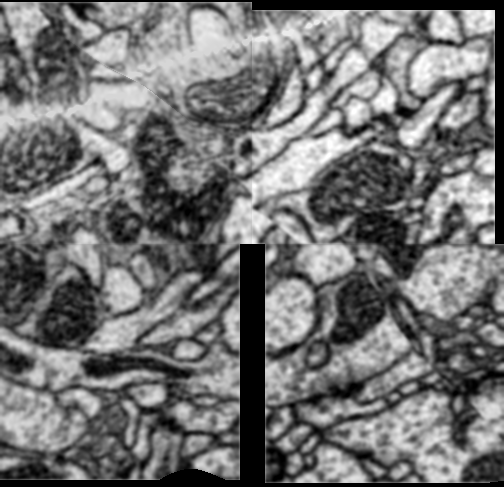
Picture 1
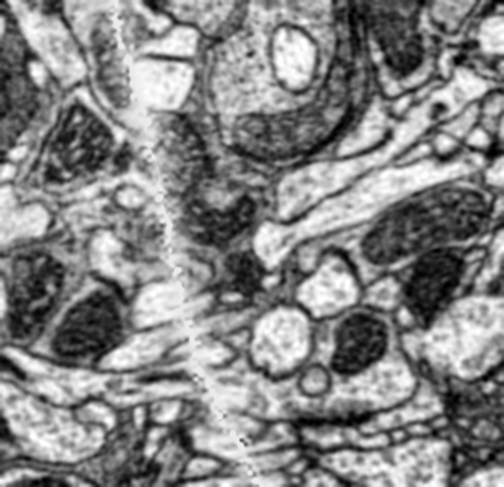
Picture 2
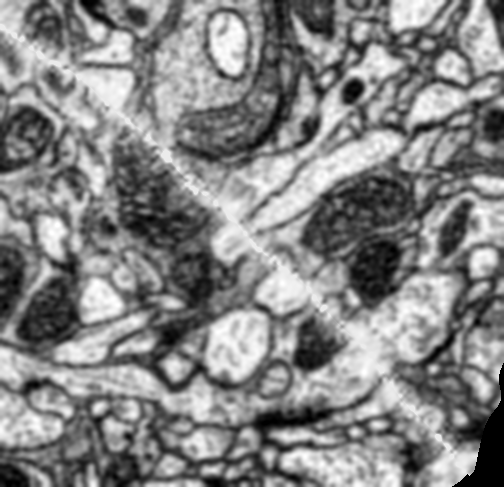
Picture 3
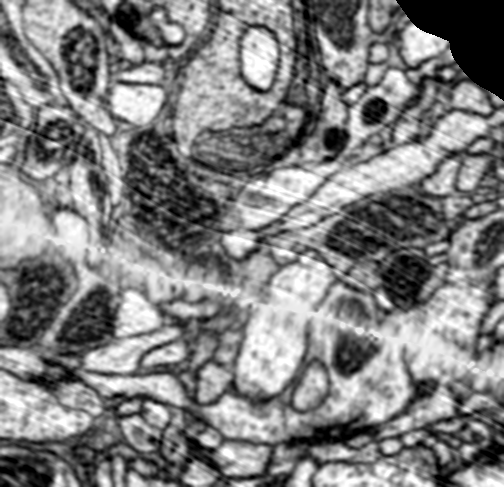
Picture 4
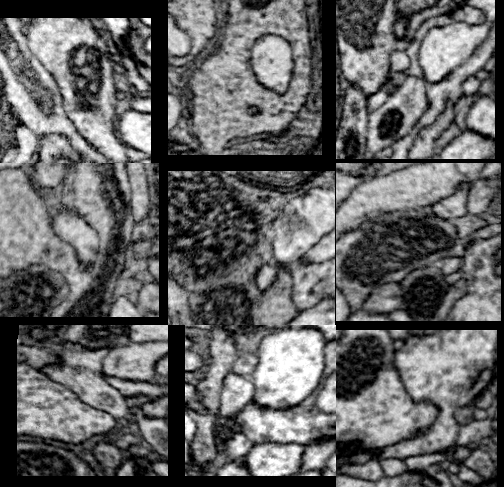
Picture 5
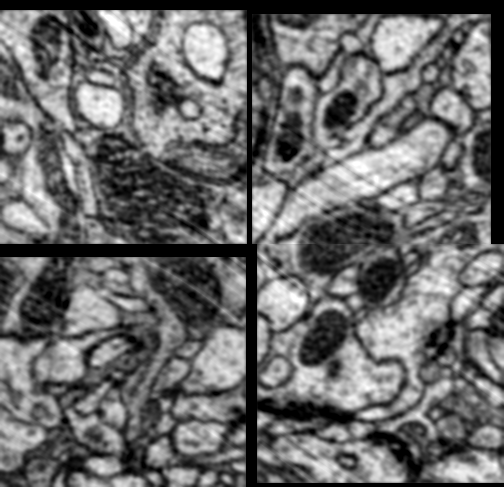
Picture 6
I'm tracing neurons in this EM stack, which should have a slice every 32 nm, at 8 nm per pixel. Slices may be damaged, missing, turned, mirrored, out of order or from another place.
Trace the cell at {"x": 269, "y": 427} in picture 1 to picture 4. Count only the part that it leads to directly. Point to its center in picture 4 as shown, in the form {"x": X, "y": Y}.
{"x": 284, "y": 457}

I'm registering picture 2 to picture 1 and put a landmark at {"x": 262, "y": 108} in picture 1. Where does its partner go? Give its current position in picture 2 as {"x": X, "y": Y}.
{"x": 330, "y": 137}

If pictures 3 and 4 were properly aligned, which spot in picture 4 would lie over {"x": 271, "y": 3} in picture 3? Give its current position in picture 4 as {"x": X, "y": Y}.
{"x": 301, "y": 23}

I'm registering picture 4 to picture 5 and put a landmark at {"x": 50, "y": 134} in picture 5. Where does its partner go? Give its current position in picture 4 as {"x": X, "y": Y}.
{"x": 49, "y": 110}

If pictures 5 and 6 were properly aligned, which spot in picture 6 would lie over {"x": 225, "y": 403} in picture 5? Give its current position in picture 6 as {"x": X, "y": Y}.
{"x": 158, "y": 384}

